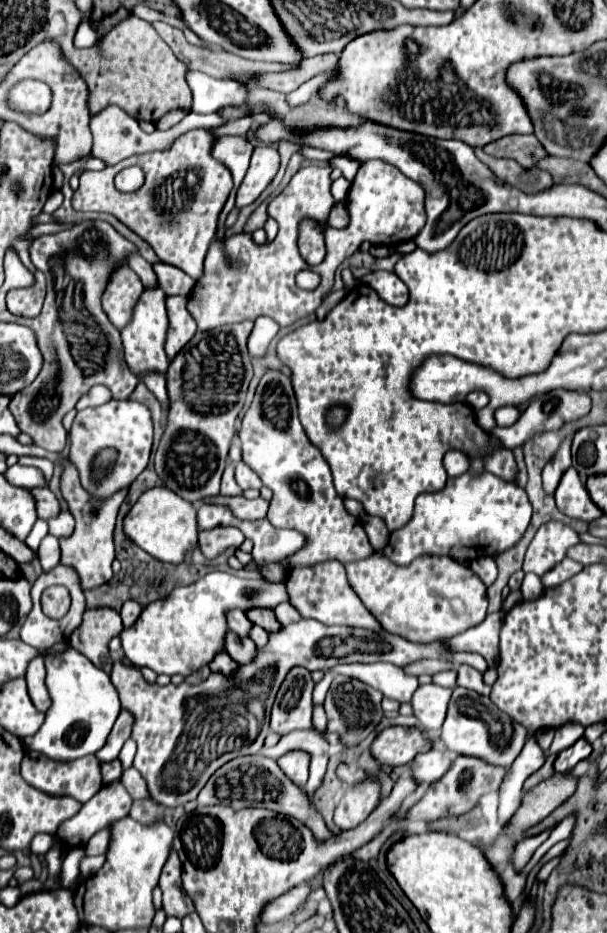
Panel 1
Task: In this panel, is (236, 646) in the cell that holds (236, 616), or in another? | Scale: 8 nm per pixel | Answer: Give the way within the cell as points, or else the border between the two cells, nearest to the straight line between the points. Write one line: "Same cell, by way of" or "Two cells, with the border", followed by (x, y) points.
Two cells, with the border (230, 630), (233, 631), (233, 633), (238, 634), (239, 637), (243, 636), (249, 638)

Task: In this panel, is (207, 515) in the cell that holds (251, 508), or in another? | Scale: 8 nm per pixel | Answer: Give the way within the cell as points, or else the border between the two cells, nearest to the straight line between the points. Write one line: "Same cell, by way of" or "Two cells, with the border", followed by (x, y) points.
Two cells, with the border (198, 508), (204, 504), (225, 506), (231, 510), (231, 513), (236, 518)

